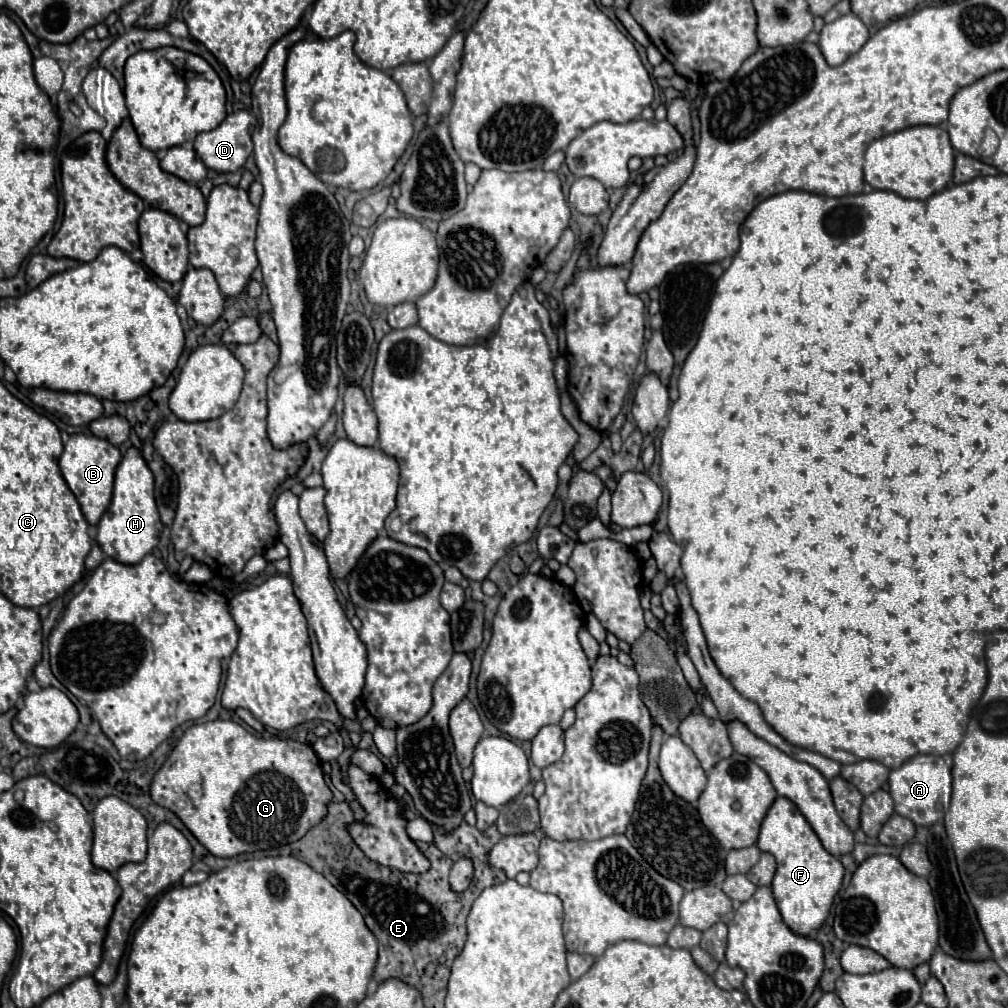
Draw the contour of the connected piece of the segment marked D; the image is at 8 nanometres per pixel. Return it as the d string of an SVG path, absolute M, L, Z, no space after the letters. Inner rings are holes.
M240 110L210 130L200 132L194 140L194 150L202 162L218 173L236 172L244 166L246 158L252 154L252 132L254 132L254 114Z

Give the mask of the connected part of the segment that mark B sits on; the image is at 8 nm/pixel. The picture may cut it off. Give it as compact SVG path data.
M74 434L74 436L70 436L70 440L64 446L64 452L60 456L62 476L68 482L70 490L74 492L74 496L82 508L82 514L86 516L86 520L92 526L98 524L98 520L110 506L112 488L114 488L114 472L116 472L116 466L120 464L120 458L122 458L122 454L116 446L112 446L110 442L96 438L96 436Z

